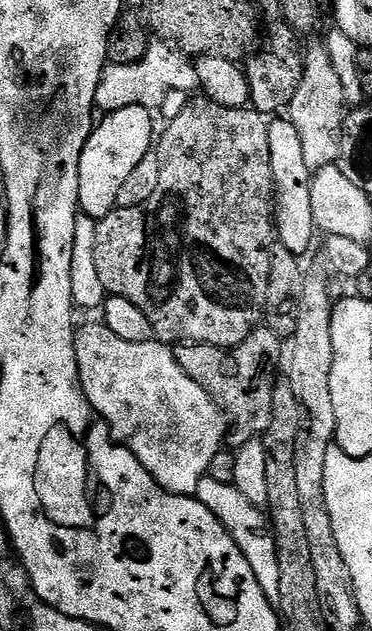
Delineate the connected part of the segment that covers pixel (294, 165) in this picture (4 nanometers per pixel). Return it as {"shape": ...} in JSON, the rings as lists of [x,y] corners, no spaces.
{"shape":[[[274,117],[269,120],[268,153],[274,182],[274,230],[277,242],[288,253],[302,257],[314,243],[316,228],[312,217],[312,173],[304,162],[304,148],[300,145],[300,133],[289,118]]]}

